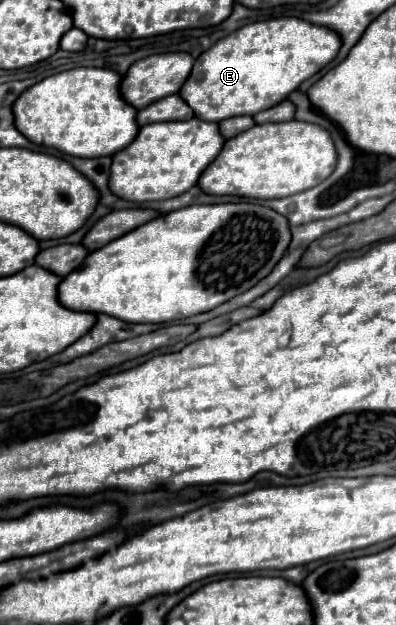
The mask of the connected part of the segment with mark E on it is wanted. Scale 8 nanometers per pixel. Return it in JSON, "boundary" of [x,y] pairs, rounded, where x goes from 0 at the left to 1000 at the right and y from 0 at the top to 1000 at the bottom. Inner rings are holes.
{"boundary":[[[684,29],[634,35],[543,67],[523,83],[513,83],[492,96],[482,122],[452,144],[452,154],[462,154],[472,166],[482,166],[492,186],[508,192],[553,195],[588,186],[639,186],[659,176],[674,176],[715,163],[760,131],[770,131],[790,118],[801,118],[816,106],[826,106],[851,90],[851,83],[856,83],[856,58],[831,45],[806,45],[755,29]]]}

